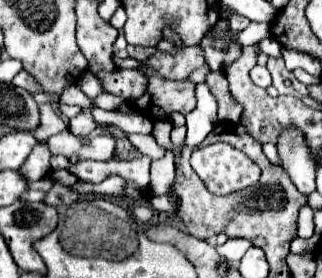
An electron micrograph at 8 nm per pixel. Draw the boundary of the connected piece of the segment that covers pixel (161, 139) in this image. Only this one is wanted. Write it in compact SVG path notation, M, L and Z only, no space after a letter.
M158 120L158 122L154 122L152 136L154 136L154 140L156 140L162 148L166 148L166 150L170 150L170 152L174 154L174 164L176 164L176 168L178 168L180 146L174 146L174 144L172 144L172 140L170 140L170 130L172 130L172 122L168 122L168 120Z

